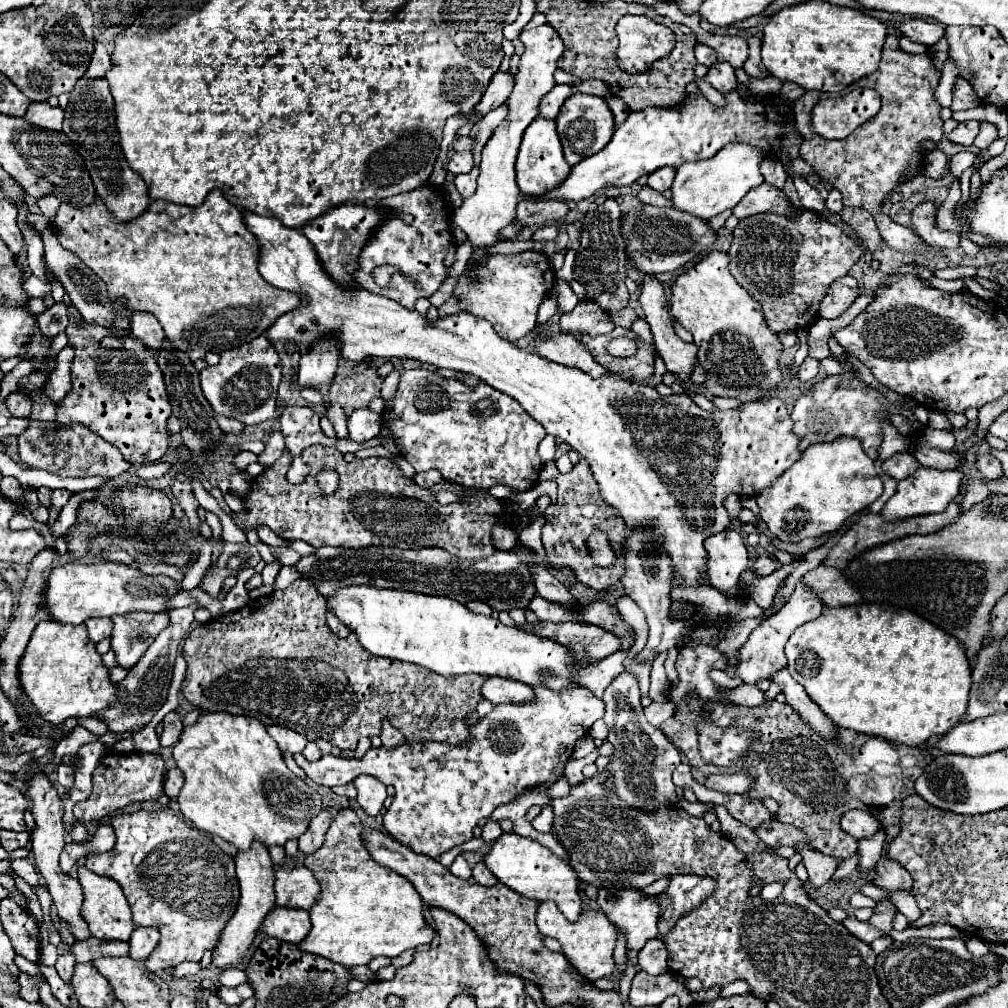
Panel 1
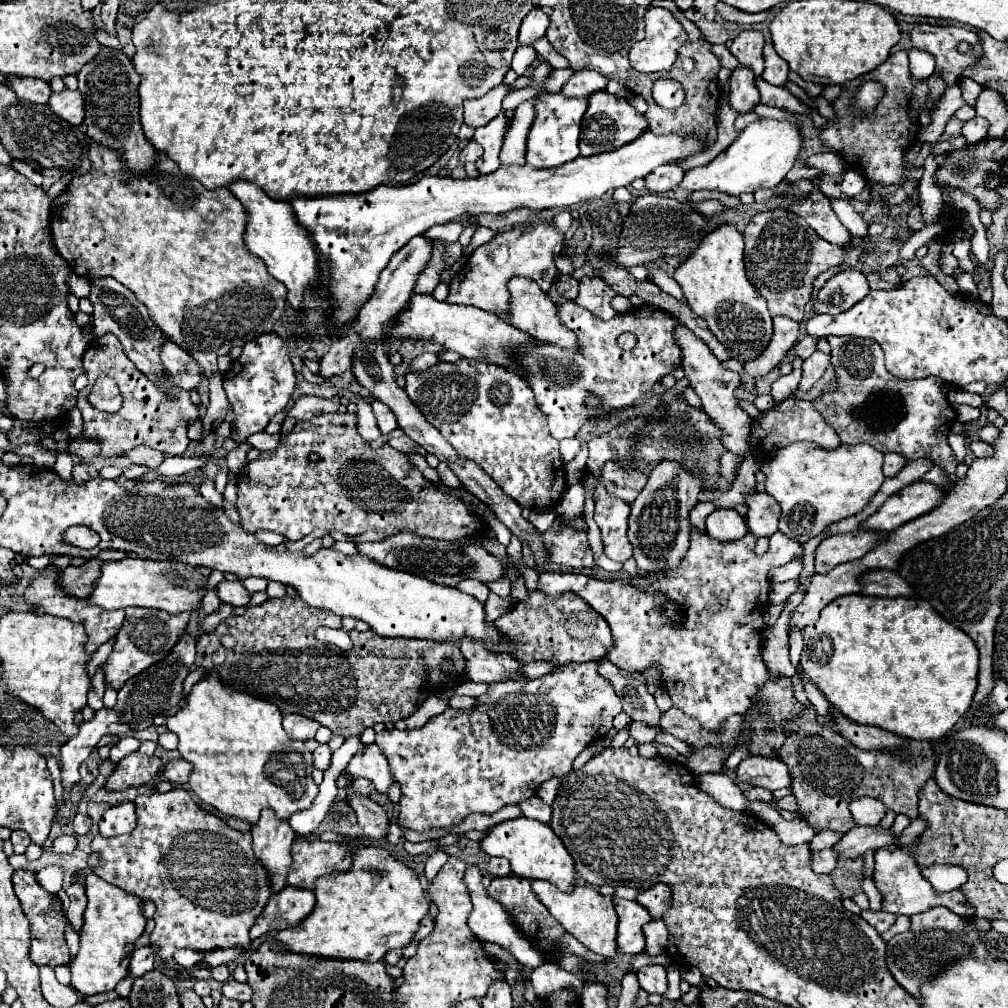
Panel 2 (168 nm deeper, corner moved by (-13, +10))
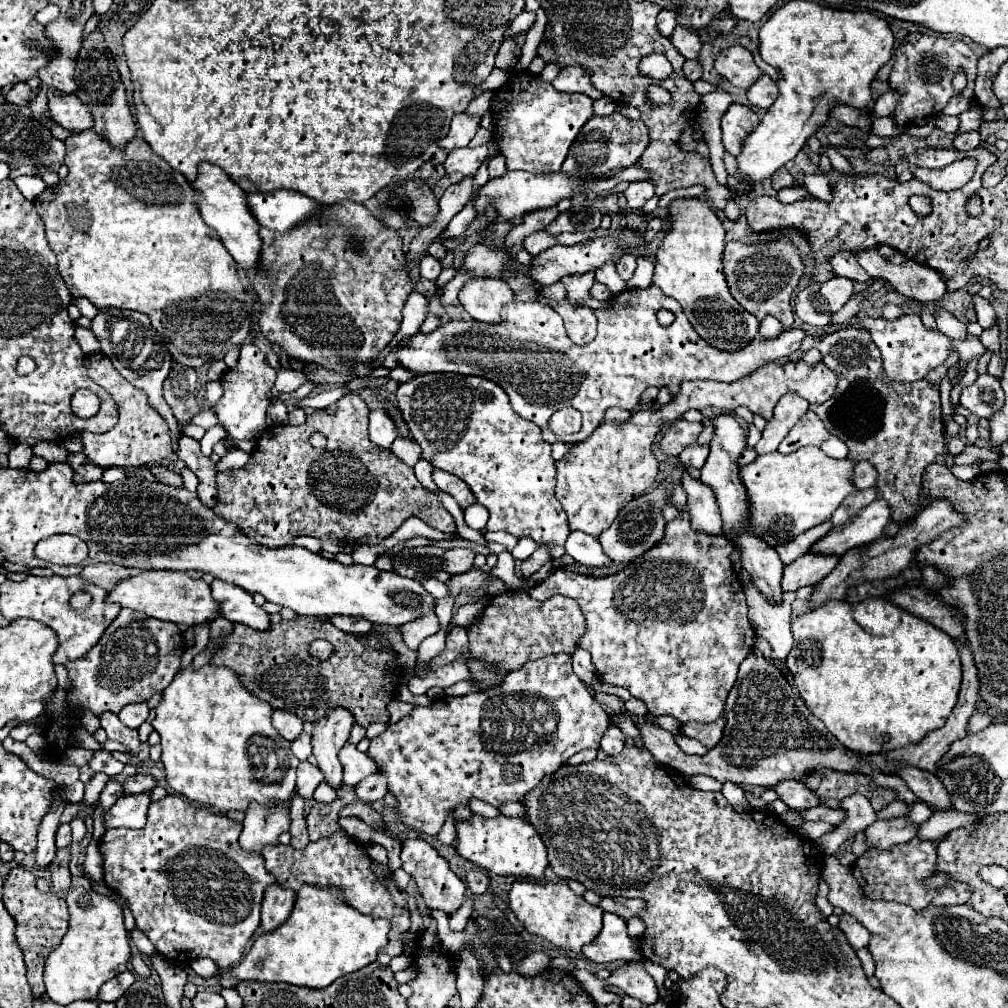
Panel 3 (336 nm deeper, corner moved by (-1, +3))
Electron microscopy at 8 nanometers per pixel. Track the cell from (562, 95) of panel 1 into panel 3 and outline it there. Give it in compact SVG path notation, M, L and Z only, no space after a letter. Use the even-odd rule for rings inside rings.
M569 65L559 71L559 75L553 81L553 87L561 93L583 93L591 99L601 99L603 93L595 89L591 83L591 73L587 69L581 69L579 65Z

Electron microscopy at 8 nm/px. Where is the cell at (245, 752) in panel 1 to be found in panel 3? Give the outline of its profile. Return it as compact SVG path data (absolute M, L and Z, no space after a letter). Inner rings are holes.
M193 665L181 667L171 685L163 691L155 713L157 715L151 725L161 735L161 761L165 765L167 783L179 795L209 805L219 813L227 813L231 809L245 811L253 799L261 805L269 805L271 799L289 801L289 797L295 793L295 769L299 759L291 753L289 741L279 737L279 733L273 729L271 705L249 693L231 669L215 665L203 665L199 669Z

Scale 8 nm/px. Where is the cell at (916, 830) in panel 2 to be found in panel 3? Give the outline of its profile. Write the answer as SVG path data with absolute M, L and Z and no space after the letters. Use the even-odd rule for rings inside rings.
M935 811L931 815L931 819L927 819L925 823L921 823L919 827L919 837L921 839L939 839L945 837L947 833L951 833L953 829L959 827L967 827L971 823L981 821L981 815L977 813L963 813L963 811Z

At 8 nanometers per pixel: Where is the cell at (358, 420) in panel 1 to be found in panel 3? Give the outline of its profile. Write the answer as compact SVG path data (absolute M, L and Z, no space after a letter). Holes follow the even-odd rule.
M377 409L377 411L371 411L369 413L369 439L383 447L383 449L391 449L391 443L399 437L399 431L397 431L397 425L395 421L391 419L391 415L383 409Z

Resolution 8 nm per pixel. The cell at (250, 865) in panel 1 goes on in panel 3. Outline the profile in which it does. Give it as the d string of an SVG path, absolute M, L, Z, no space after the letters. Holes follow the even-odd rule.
M251 801L239 837L241 847L259 853L265 845L277 845L277 837L283 831L289 831L291 823L289 807L291 801L287 801L287 805L269 805L269 807Z

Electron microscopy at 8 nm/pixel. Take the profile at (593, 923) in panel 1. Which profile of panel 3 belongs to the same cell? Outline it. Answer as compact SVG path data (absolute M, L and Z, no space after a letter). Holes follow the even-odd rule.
M515 881L509 891L511 911L533 935L545 937L555 947L565 949L573 955L581 953L585 943L591 943L601 931L603 911L597 905L589 905L583 897L575 895L567 883L535 883L535 881Z

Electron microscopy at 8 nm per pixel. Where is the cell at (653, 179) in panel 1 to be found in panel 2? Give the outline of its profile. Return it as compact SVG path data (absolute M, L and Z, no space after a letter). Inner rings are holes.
M671 164L671 166L659 166L655 168L649 176L645 176L647 180L647 190L649 192L667 192L679 186L679 182L683 180L685 170L679 164Z

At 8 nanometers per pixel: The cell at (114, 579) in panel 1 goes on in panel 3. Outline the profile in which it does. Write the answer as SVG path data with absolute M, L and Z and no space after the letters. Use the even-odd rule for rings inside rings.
M141 571L141 575L121 581L115 589L111 589L107 601L147 613L159 621L171 621L187 627L209 623L221 617L219 603L211 595L211 585L207 585L203 579L193 579L183 571Z

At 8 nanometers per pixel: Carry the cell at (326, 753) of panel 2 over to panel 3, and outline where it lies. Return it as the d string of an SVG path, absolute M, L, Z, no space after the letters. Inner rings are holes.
M301 761L297 767L297 787L295 791L305 797L305 799L313 799L313 791L315 787L323 781L323 771L319 771L319 767L311 765L309 761Z

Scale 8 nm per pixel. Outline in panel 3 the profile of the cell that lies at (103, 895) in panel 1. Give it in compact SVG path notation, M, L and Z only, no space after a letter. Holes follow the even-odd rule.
M71 887L65 901L69 909L69 929L45 961L47 995L61 1005L69 1005L79 999L97 999L99 987L125 971L131 957L123 911L115 901L85 887Z

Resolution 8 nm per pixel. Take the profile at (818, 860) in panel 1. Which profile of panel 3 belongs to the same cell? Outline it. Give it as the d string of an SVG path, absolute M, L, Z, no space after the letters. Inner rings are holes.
M897 817L897 819L887 819L887 821L875 821L867 831L867 843L869 847L879 847L879 849L891 849L893 845L907 843L913 837L917 837L919 825L911 823L907 817Z

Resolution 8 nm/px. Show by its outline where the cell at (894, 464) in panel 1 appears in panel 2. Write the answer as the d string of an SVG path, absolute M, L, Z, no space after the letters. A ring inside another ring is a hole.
M885 454L885 462L883 462L883 474L885 476L897 476L903 470L905 462L901 454Z

